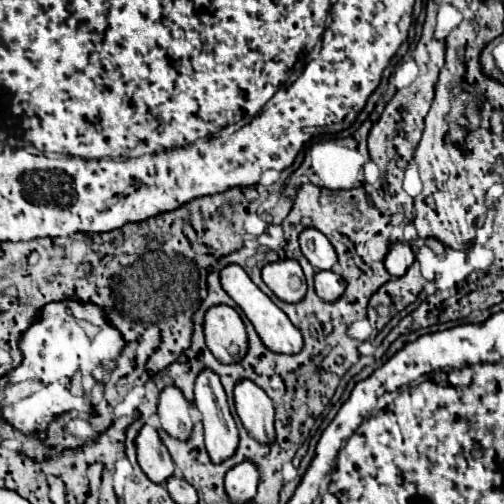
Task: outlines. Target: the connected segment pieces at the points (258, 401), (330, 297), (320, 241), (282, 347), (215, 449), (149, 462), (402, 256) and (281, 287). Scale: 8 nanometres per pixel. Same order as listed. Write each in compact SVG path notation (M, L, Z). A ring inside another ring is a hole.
M242 380L234 388L234 400L236 412L248 434L260 444L272 444L276 440L274 404L268 394L250 380Z
M316 272L314 286L316 286L316 294L324 302L336 302L346 290L346 282L342 280L342 276L334 272Z
M308 228L300 234L300 248L316 270L330 270L338 262L334 246L322 232L316 232L314 228Z
M236 264L226 266L220 274L222 280L222 288L228 292L228 296L242 308L242 312L246 314L246 318L254 324L258 336L262 338L262 342L272 350L272 352L282 352L282 354L296 354L300 352L300 348L304 346L302 336L298 332L298 328L288 320L288 316L250 280L250 276Z
M204 370L198 378L196 378L196 386L194 386L194 398L196 398L196 408L202 414L202 422L204 422L204 436L206 436L206 450L210 454L212 464L222 464L224 460L232 458L236 454L240 436L238 436L238 428L236 422L230 414L228 402L226 402L226 392L220 384L220 378L212 372L212 370Z
M144 426L136 438L138 446L138 464L144 470L144 474L154 484L166 484L174 476L174 462L168 456L168 450L164 444L160 444L158 432L150 426Z
M392 244L392 252L388 252L384 264L386 264L386 270L394 278L400 278L414 264L414 260L416 260L416 256L414 256L410 246L406 246L406 244Z
M296 260L270 262L262 270L264 284L284 302L296 304L306 296L306 278Z

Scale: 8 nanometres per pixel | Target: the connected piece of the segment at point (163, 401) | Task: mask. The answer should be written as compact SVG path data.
M176 386L164 388L160 394L158 404L158 418L162 424L162 430L176 438L176 440L188 440L192 436L192 418L188 410L188 402L184 400L184 394Z

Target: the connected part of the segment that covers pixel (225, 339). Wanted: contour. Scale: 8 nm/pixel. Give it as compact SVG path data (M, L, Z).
M214 306L206 312L206 344L222 364L236 364L248 352L248 334L240 314L230 306Z

